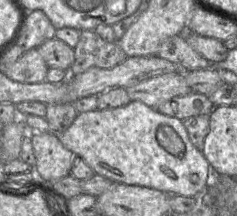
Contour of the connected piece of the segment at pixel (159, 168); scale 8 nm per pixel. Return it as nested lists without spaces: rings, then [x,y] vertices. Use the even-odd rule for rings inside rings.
[[[133,100],[112,109],[95,109],[78,113],[72,124],[63,132],[50,128],[44,131],[55,135],[65,148],[81,157],[96,174],[113,182],[153,188],[167,194],[197,197],[202,194],[210,175],[210,164],[202,152],[191,142],[182,120],[170,117]]]

